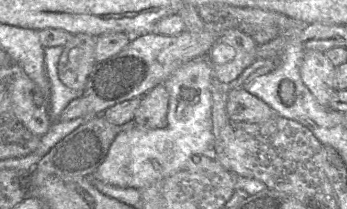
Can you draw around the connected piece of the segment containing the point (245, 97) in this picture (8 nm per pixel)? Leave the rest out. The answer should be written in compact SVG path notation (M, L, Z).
M242 88L228 90L226 111L232 122L261 123L279 116L264 101Z

